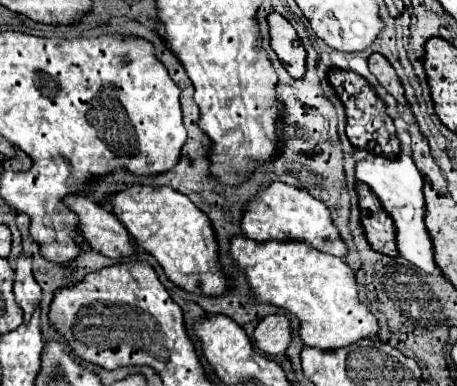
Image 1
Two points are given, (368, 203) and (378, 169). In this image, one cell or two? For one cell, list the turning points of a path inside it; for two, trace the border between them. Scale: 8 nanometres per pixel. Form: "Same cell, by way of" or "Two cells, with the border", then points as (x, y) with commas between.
Two cells, with the border (356, 182), (365, 183), (365, 185), (369, 186), (373, 195), (377, 196), (383, 209), (393, 220), (396, 229), (395, 239), (398, 256)

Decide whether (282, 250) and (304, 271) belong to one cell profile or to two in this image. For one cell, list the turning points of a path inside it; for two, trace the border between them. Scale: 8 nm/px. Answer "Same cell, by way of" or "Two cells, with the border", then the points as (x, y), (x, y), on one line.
Same cell, by way of (289, 255)

